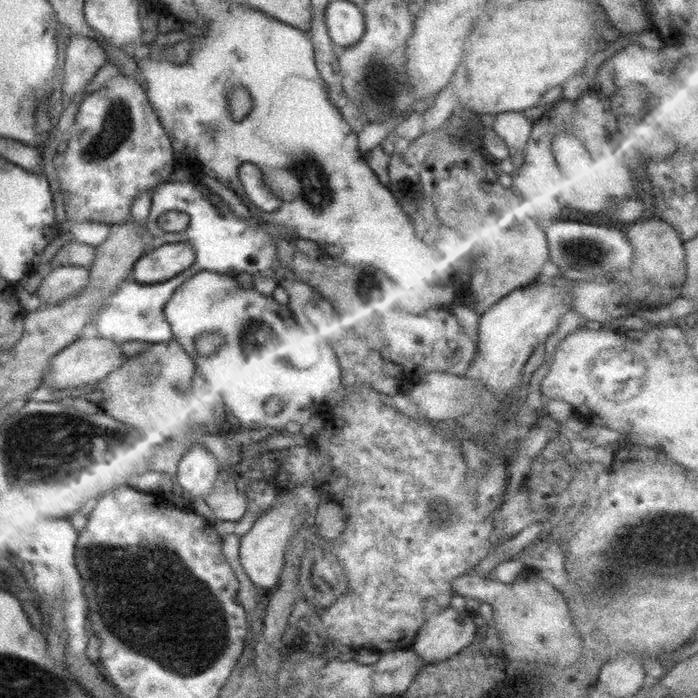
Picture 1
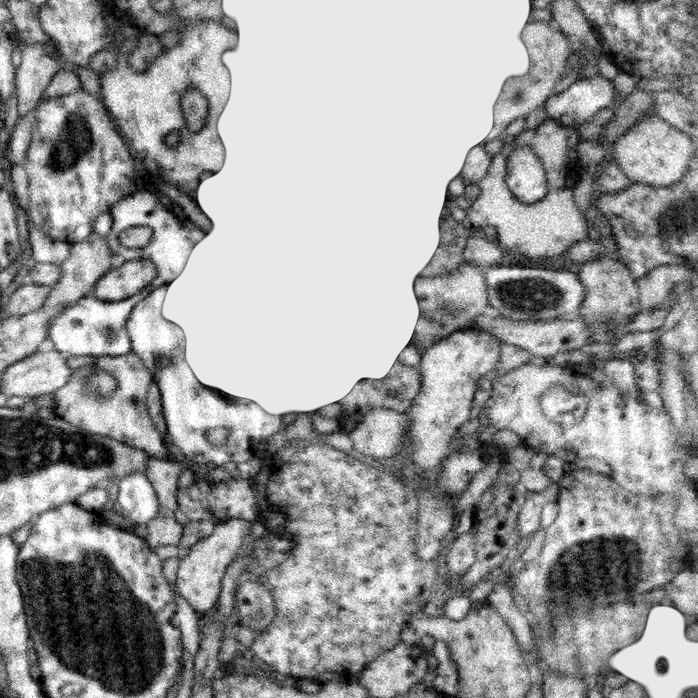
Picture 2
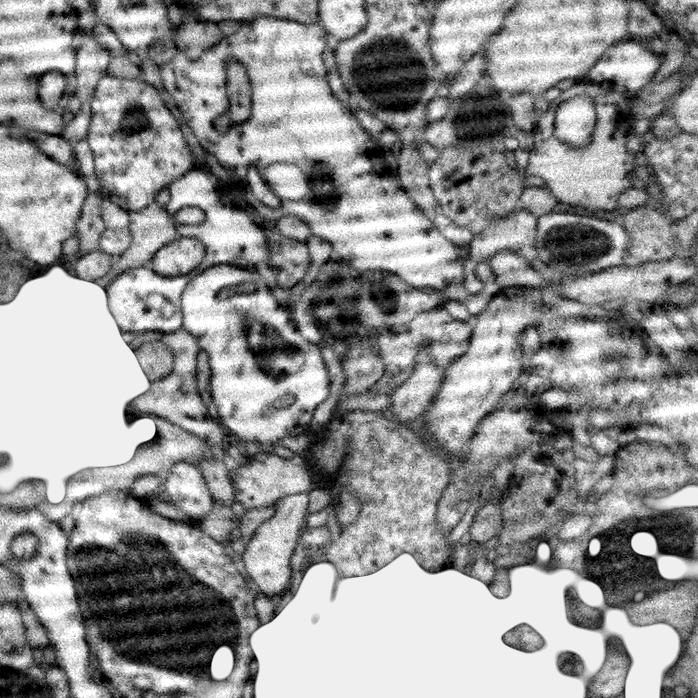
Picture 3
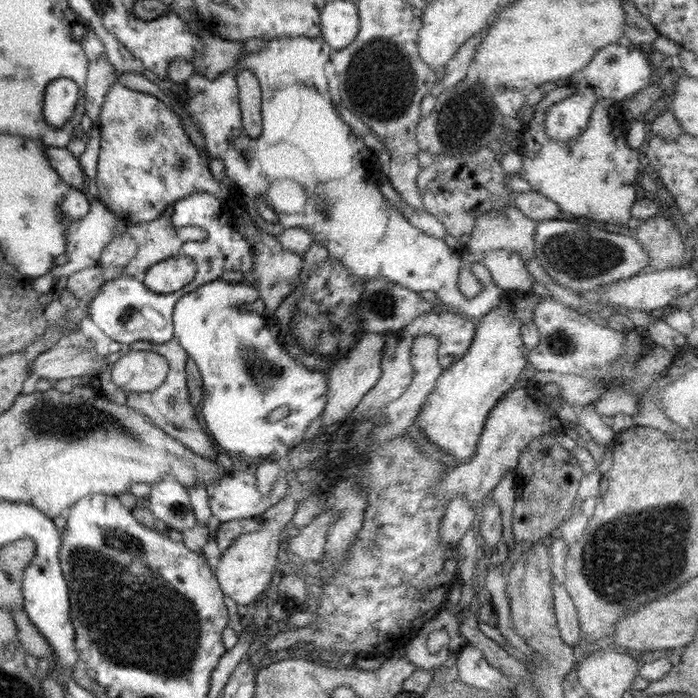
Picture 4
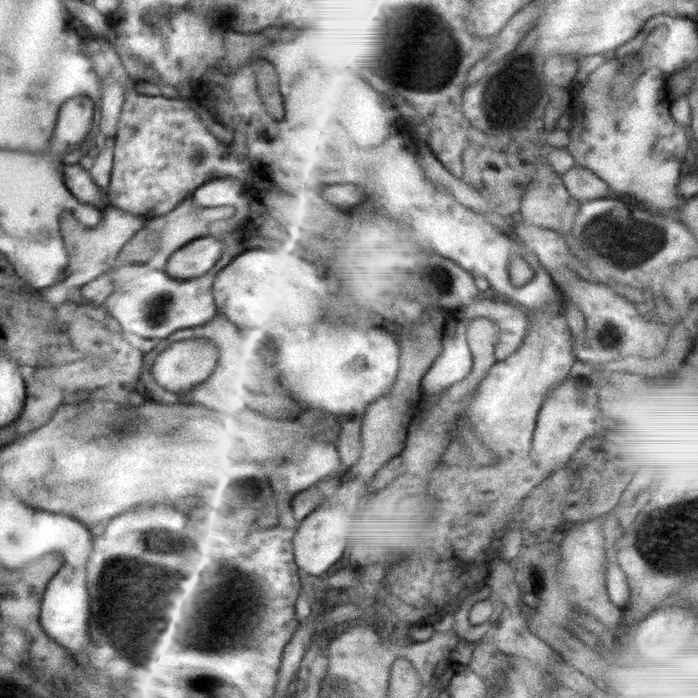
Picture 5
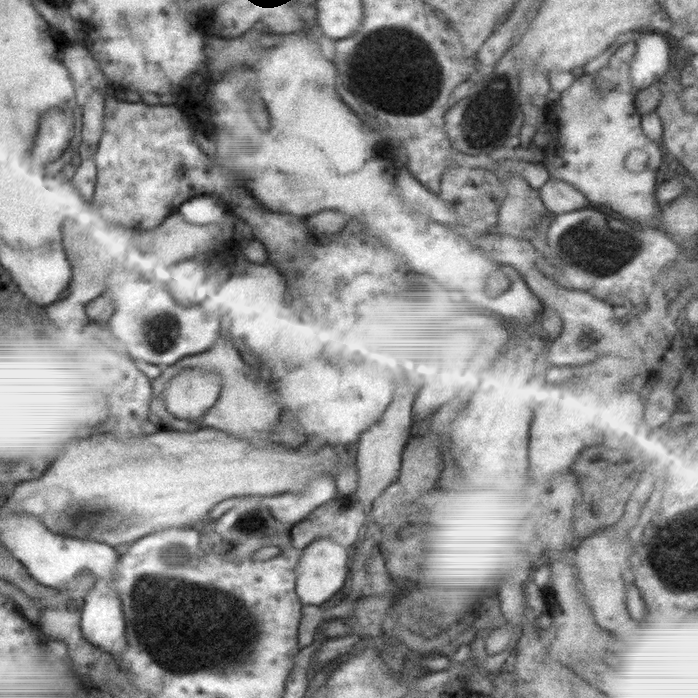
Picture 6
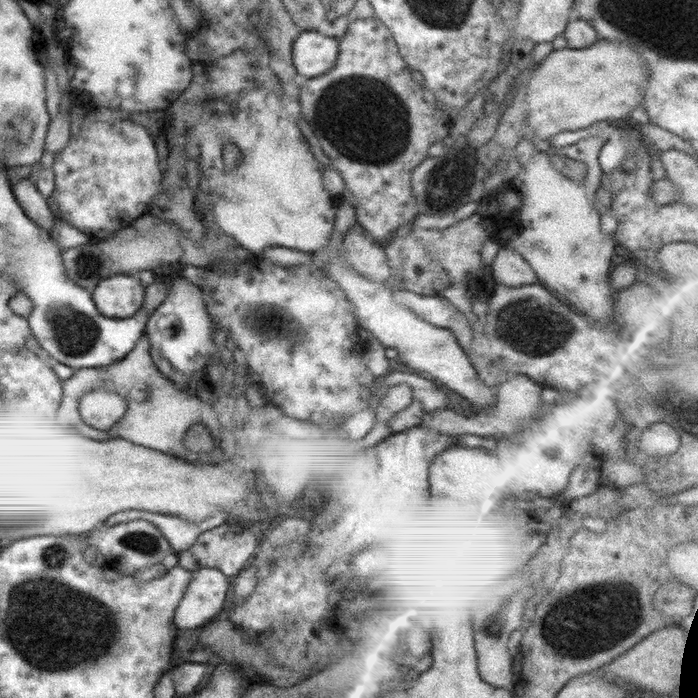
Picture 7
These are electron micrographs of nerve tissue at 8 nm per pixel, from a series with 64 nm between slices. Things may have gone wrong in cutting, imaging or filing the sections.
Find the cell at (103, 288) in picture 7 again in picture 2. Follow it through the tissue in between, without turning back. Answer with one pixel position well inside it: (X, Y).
(130, 278)

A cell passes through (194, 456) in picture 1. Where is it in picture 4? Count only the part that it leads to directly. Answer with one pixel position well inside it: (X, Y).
(171, 505)

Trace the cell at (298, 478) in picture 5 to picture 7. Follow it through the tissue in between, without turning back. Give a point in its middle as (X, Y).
(181, 536)

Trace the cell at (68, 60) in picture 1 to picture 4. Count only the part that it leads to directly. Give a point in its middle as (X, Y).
(100, 73)

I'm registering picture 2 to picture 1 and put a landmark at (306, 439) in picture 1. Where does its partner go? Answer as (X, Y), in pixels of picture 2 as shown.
(243, 476)

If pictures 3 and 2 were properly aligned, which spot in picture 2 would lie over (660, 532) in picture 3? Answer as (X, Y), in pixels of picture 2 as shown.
(608, 551)

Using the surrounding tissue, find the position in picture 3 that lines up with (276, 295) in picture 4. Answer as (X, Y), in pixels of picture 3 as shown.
(284, 279)

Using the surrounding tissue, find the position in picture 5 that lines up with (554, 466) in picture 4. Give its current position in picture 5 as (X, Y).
(607, 461)

